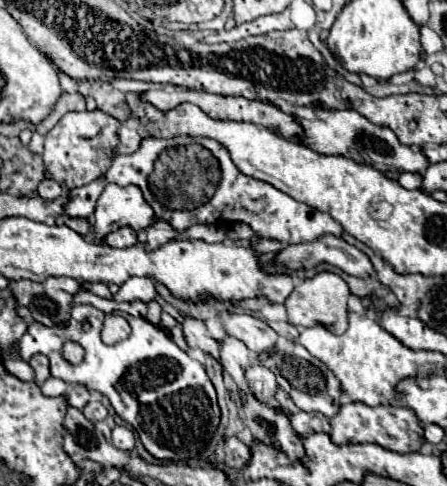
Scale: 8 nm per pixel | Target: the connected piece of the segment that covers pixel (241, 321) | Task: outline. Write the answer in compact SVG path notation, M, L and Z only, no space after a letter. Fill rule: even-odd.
M226 313L220 317L222 327L226 329L228 335L240 339L246 343L246 347L254 353L264 353L272 351L276 347L278 335L272 327L268 327L262 319L252 317L252 315L238 315L238 313Z

